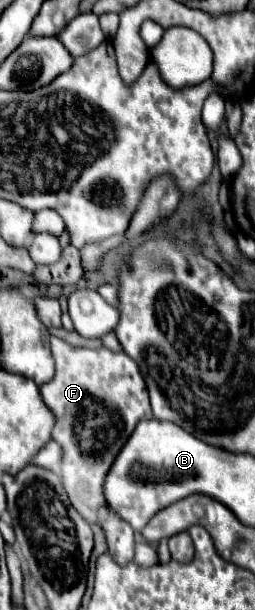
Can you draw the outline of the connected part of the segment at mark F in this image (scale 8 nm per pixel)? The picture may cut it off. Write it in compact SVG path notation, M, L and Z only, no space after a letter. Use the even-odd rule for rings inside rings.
M51 337L51 351L57 373L51 383L41 387L41 397L51 413L55 413L55 429L51 439L63 449L59 477L71 505L79 511L79 515L85 521L103 527L113 561L117 565L127 565L133 561L135 531L127 521L109 509L103 497L103 481L135 425L141 419L153 417L143 375L137 363L123 351L113 353L105 347L71 347L57 337Z

